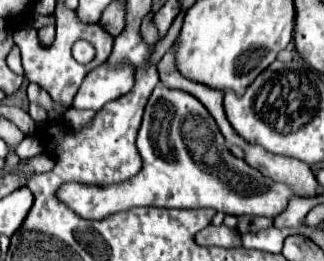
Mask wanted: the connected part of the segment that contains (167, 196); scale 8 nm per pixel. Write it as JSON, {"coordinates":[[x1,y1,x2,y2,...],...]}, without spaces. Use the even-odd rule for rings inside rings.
{"coordinates":[[161,82,155,86,155,90,149,96,149,102,145,106,143,122,137,132,137,150,143,158,143,168,133,178,119,182,119,184,107,184,107,186,91,186,91,184,79,184,79,182,67,182,57,190,57,198,69,206,77,216,85,220,103,220,107,216,113,216,117,212,125,212,139,206,163,206,163,208,213,208,231,216,267,216,275,218,287,210,287,204,291,198,295,198,295,190,287,186,285,182,273,182,271,178,263,176,259,170,251,168,247,162,235,158,227,146,225,140,211,118,211,114,205,110,205,106,193,98,191,94,183,90,171,90,163,86]]}

